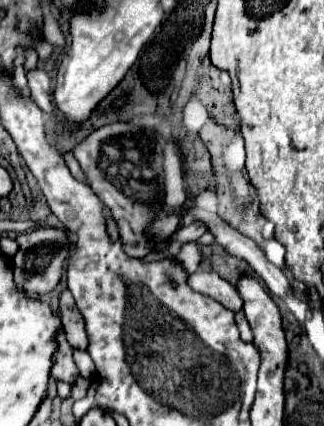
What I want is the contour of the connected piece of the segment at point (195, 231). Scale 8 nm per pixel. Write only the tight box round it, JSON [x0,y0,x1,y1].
[174,221,206,243]

